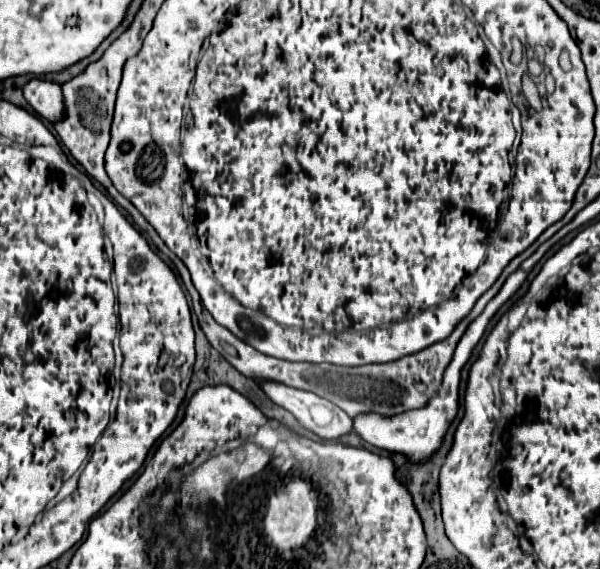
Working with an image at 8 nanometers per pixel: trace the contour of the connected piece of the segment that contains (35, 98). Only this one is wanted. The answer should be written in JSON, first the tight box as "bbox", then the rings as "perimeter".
{"bbox":[24,79,64,121],"perimeter":[[[30,79],[24,89],[24,99],[30,103],[30,107],[48,121],[58,121],[64,115],[64,101],[62,101],[62,89],[58,83],[52,83],[48,79]]]}

